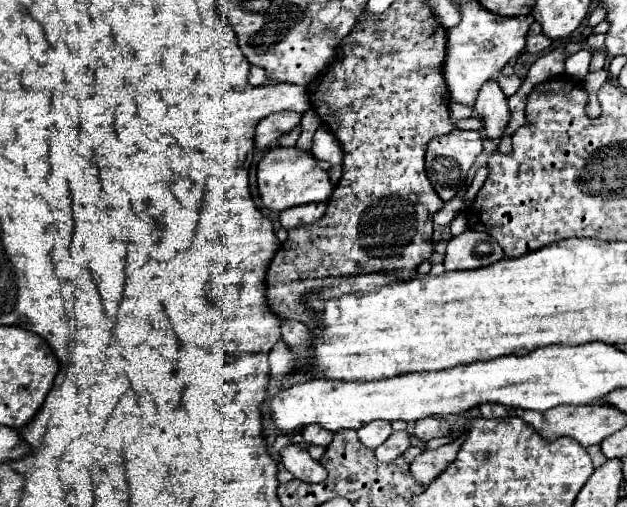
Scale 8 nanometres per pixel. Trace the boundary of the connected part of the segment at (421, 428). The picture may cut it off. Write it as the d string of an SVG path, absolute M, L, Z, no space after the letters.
M422 418L422 420L416 420L414 424L414 436L420 438L422 442L446 436L448 432L450 432L448 422L440 418Z

